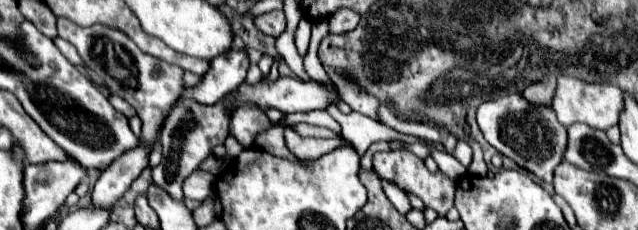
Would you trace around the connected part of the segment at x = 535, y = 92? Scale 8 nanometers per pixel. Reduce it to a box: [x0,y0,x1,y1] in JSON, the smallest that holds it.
[524,79,556,107]

